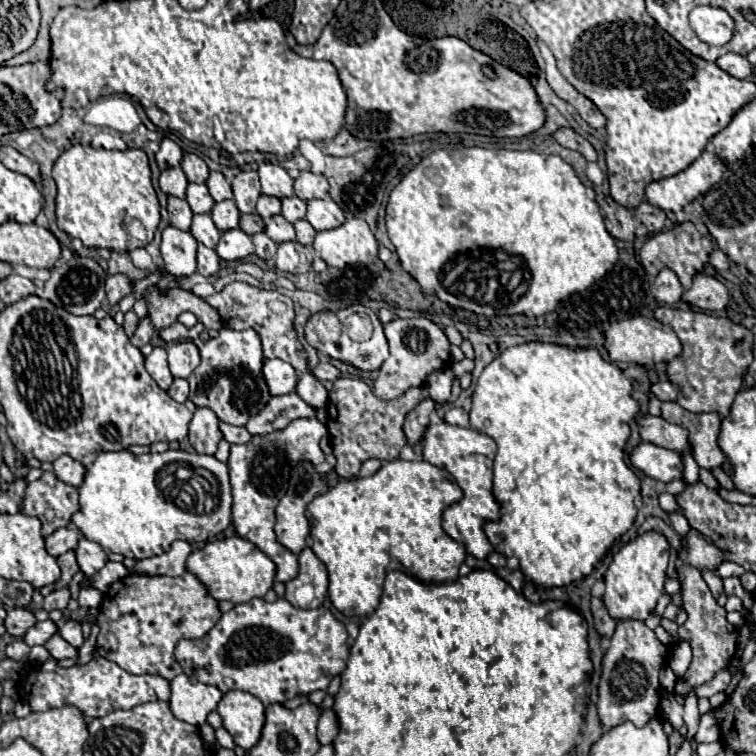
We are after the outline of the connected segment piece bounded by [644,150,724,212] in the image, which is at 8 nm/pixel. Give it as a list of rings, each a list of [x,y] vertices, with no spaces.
[[[704,150],[686,170],[650,182],[646,186],[646,200],[666,212],[680,212],[688,202],[704,196],[723,177],[724,162],[710,150]]]

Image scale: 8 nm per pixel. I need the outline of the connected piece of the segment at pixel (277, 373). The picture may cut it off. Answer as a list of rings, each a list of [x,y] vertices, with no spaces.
[[[264,358],[262,374],[264,374],[264,380],[266,380],[268,390],[270,390],[272,396],[290,394],[296,388],[296,372],[284,360],[278,360],[278,358],[268,360],[268,358]]]

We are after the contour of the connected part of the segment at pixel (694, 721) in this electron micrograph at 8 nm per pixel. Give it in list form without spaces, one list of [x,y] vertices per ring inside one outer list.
[[[692,690],[692,692],[690,692],[688,696],[686,696],[683,706],[683,719],[685,726],[687,727],[687,735],[685,739],[689,742],[693,741],[693,737],[698,730],[699,722],[701,719],[697,706],[697,701],[698,700],[696,698],[696,693],[694,690]]]

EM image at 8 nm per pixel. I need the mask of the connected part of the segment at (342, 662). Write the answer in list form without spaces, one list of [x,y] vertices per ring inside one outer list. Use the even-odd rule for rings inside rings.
[[[254,598],[222,614],[204,638],[180,640],[174,656],[186,676],[212,684],[222,692],[250,692],[264,706],[270,706],[296,696],[308,696],[314,690],[326,690],[330,680],[346,668],[346,640],[344,624],[326,608],[302,610],[284,598],[276,602]]]

